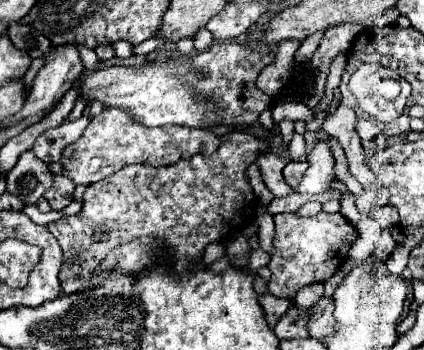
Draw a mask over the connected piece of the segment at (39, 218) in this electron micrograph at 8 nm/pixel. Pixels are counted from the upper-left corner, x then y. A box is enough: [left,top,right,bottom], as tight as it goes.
[23,204,63,226]

